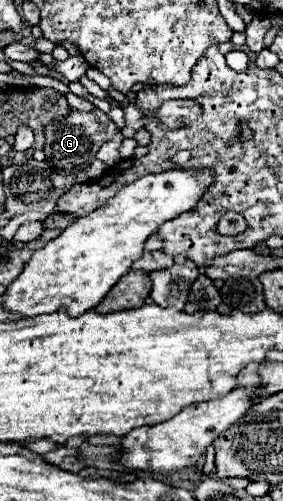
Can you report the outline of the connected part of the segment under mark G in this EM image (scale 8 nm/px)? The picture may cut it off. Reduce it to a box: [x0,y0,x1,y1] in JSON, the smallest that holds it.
[44,108,118,176]

